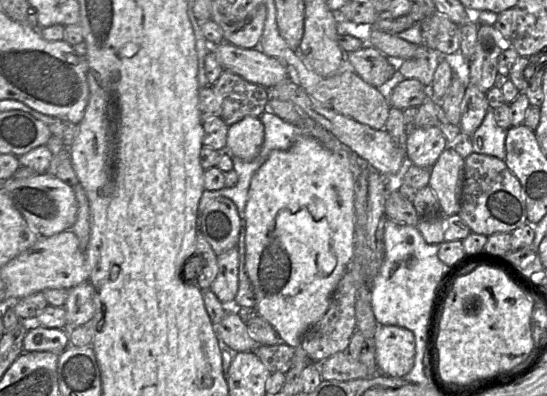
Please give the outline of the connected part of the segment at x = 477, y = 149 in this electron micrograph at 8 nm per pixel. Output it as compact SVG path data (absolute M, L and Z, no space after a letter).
M489 110L481 125L471 136L473 152L504 161L506 134L507 131L497 126L493 112Z

